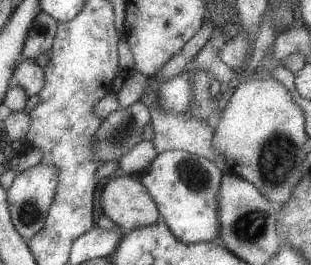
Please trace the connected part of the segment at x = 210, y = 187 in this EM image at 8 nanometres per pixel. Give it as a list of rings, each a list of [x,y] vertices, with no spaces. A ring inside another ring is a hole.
[[[182,150],[157,153],[138,179],[156,204],[160,219],[170,233],[185,244],[212,241],[218,237],[216,195],[223,172],[209,159]]]

